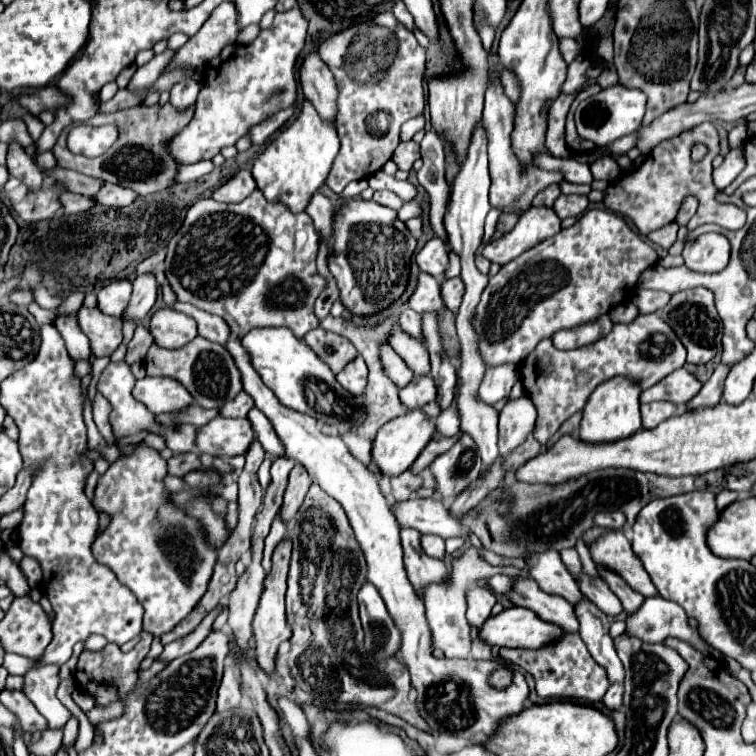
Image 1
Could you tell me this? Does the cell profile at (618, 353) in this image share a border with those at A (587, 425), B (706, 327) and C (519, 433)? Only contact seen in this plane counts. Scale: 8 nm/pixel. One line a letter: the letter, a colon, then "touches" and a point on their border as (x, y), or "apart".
A: touches (608, 379)
B: touches (676, 335)
C: touches (535, 408)

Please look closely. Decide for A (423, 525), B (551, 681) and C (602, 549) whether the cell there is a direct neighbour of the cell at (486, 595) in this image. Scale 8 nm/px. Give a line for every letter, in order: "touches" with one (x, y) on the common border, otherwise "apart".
A: apart
B: apart
C: apart

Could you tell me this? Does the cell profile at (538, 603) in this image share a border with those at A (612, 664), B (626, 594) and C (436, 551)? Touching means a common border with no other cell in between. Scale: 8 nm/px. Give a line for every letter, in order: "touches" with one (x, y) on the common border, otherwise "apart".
A: touches (577, 618)
B: apart
C: apart

